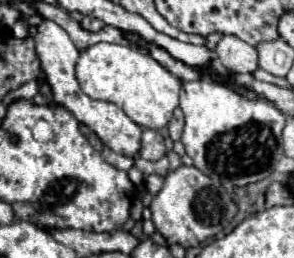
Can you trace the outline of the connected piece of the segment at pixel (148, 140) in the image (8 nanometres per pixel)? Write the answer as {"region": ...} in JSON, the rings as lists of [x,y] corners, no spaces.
{"region":[[[144,130],[142,132],[142,148],[140,148],[140,158],[144,160],[160,160],[166,154],[164,148],[164,138],[160,136],[158,130]]]}

